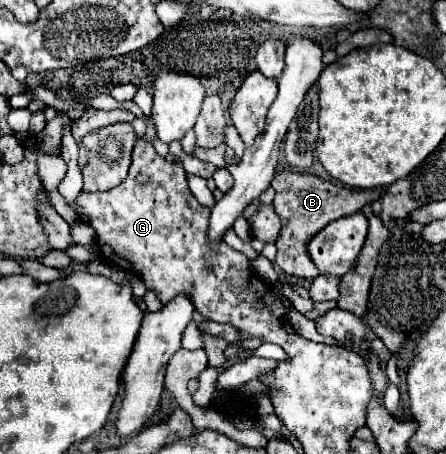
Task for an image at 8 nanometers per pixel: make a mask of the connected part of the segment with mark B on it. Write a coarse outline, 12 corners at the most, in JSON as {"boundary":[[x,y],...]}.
{"boundary":[[279,170],[277,266],[319,275],[307,256],[329,222],[361,212],[385,190],[349,190]]}

